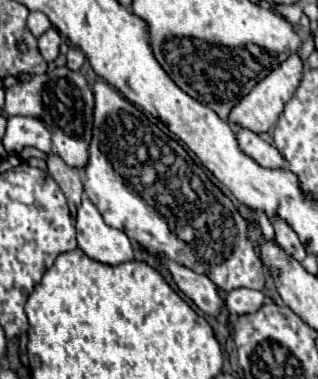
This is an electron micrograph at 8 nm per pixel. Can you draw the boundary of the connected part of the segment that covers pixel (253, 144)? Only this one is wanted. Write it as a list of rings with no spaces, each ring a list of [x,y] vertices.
[[[241,129],[237,133],[239,139],[239,147],[243,149],[243,153],[247,153],[251,159],[255,159],[261,167],[269,167],[269,169],[283,169],[287,167],[287,161],[283,159],[283,155],[267,141],[263,141],[257,133],[249,131],[249,129]]]

